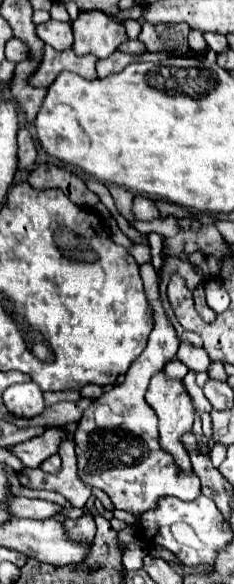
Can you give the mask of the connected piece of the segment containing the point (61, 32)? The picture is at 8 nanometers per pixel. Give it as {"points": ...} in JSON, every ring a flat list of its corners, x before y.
{"points":[[47,21,43,25,37,25,37,37,51,45,51,47,57,49,57,51,63,51,63,49,71,48,74,42,74,35,71,23,61,23,61,21]]}

